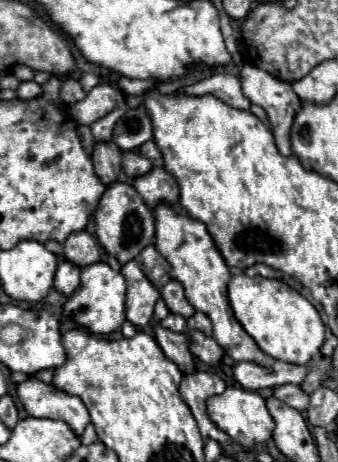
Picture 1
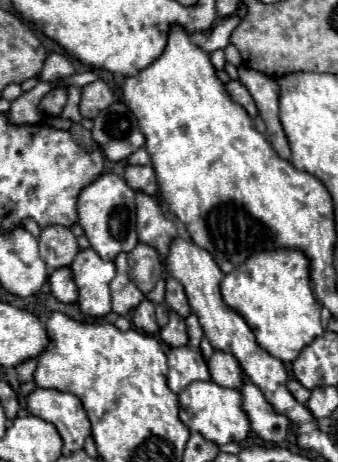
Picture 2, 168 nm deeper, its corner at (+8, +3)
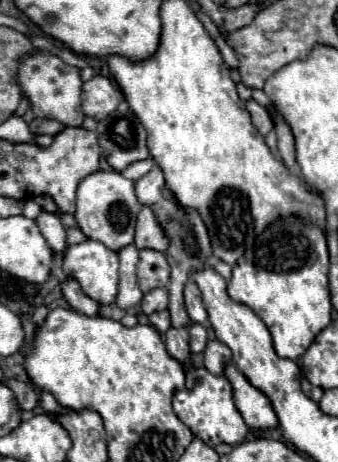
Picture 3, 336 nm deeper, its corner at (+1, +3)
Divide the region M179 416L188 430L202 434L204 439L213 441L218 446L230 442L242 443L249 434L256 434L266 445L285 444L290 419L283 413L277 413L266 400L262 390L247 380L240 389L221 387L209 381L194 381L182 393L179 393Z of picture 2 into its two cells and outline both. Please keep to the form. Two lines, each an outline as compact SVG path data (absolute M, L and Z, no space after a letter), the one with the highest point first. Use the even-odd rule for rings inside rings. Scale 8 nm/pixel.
M194 381L179 393L179 416L188 430L202 434L204 439L218 446L230 442L242 443L251 434L250 419L242 408L242 393L239 389L221 387L209 381Z
M249 380L239 391L242 393L242 408L250 419L251 432L263 439L266 445L284 445L291 426L290 419L277 413L262 390Z

